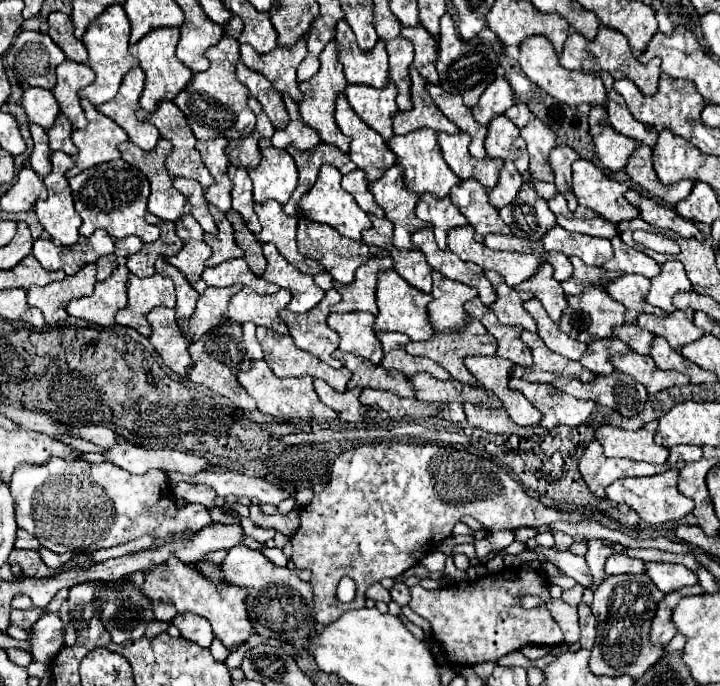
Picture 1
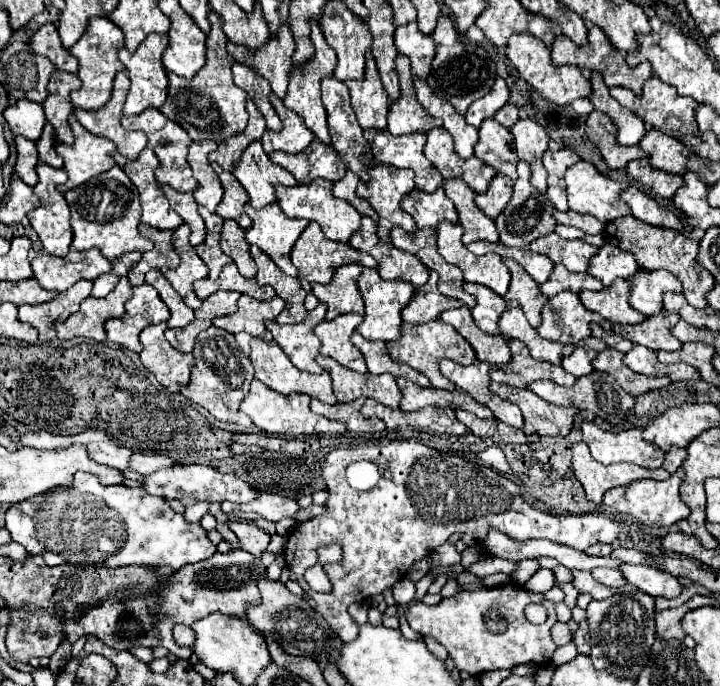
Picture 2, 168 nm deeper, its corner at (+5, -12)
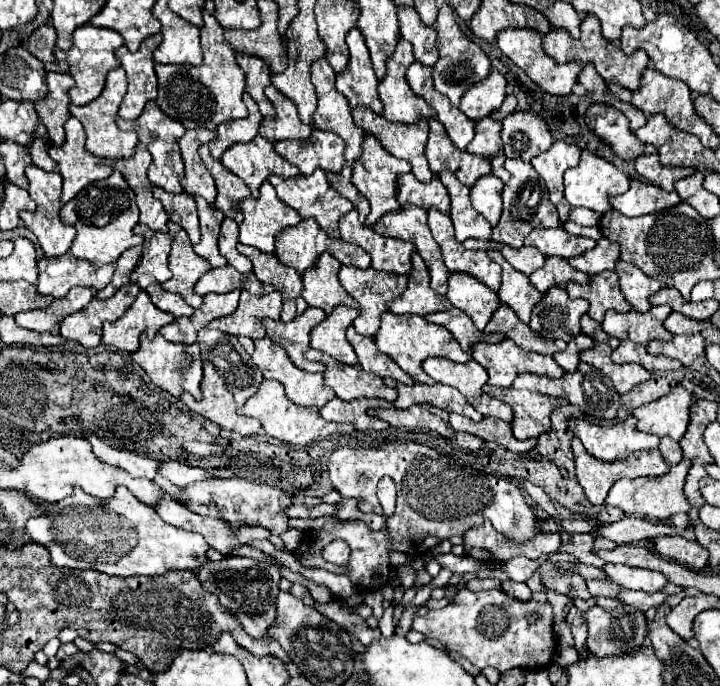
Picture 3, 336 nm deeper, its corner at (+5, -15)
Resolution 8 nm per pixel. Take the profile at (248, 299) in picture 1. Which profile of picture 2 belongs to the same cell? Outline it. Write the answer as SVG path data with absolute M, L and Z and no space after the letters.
M240 296L238 300L238 310L232 316L220 316L214 318L214 326L224 328L230 334L238 334L238 332L248 332L256 338L264 338L264 340L274 340L274 336L266 330L266 320L276 320L276 316L284 310L284 300L280 296L274 296L268 302L260 302L254 300L250 296Z

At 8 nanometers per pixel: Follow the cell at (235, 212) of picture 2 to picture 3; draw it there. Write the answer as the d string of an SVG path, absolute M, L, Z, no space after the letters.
M208 145L200 147L200 157L202 157L206 169L212 173L216 189L218 189L218 197L216 197L214 205L226 217L230 217L236 223L240 223L242 221L242 213L238 211L238 203L250 195L250 189L246 187L246 183L240 177L236 177L234 173L230 173L218 159L214 159L210 155Z

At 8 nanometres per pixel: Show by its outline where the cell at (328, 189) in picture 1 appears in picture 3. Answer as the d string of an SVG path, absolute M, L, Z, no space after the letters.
M316 169L312 175L296 175L296 177L286 177L286 179L280 175L270 175L268 181L274 185L278 197L286 205L296 209L304 219L314 217L328 237L340 237L338 221L346 211L352 209L352 203L346 197L342 197L338 191L332 189L332 185L326 179L326 173L322 169Z

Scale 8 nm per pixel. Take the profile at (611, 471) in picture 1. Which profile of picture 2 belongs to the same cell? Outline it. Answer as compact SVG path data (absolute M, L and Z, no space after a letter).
M584 442L574 444L574 448L572 448L572 468L574 468L576 478L584 486L588 500L594 504L600 504L604 492L610 488L624 486L624 484L644 480L644 478L648 478L648 480L668 480L670 478L670 474L664 468L646 470L646 468L638 468L634 464L604 466L590 456L590 450Z

